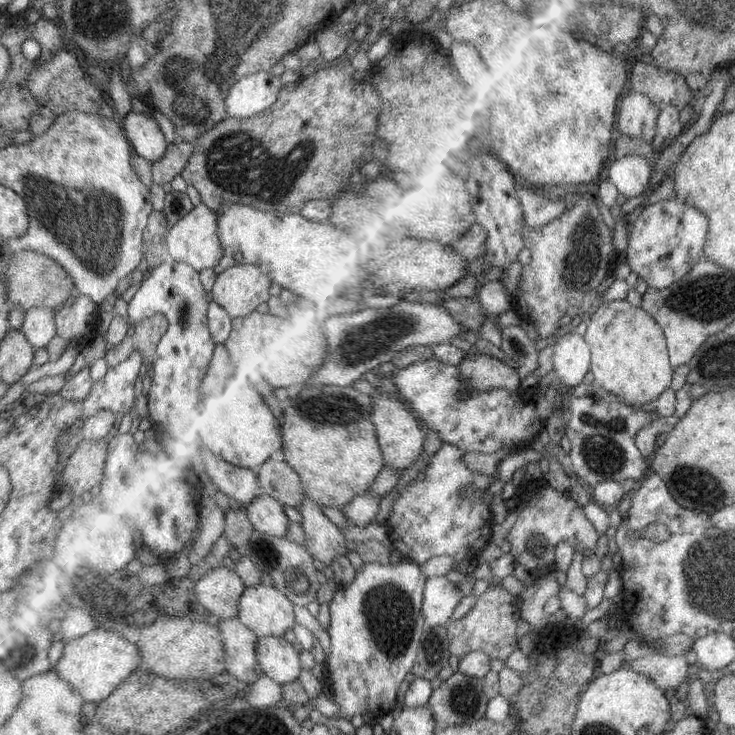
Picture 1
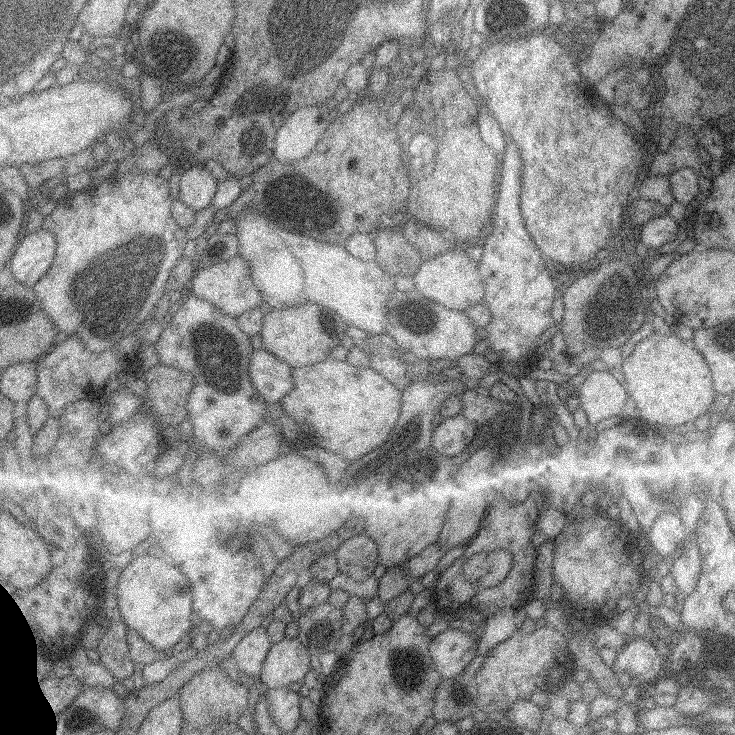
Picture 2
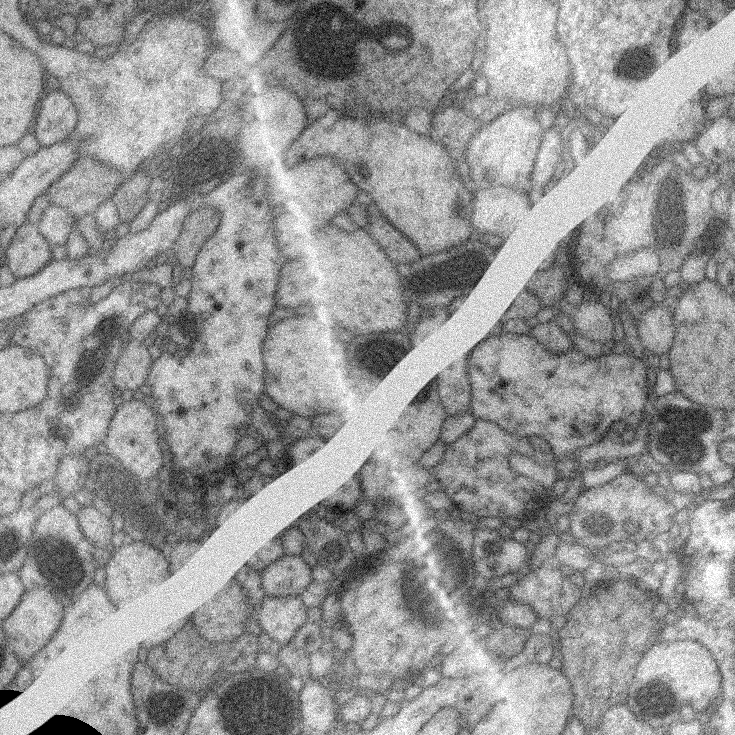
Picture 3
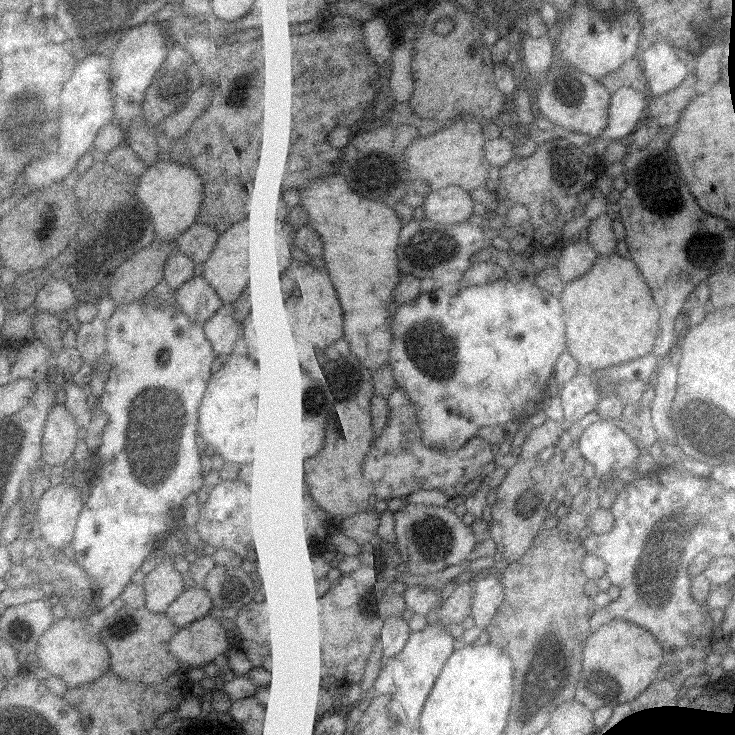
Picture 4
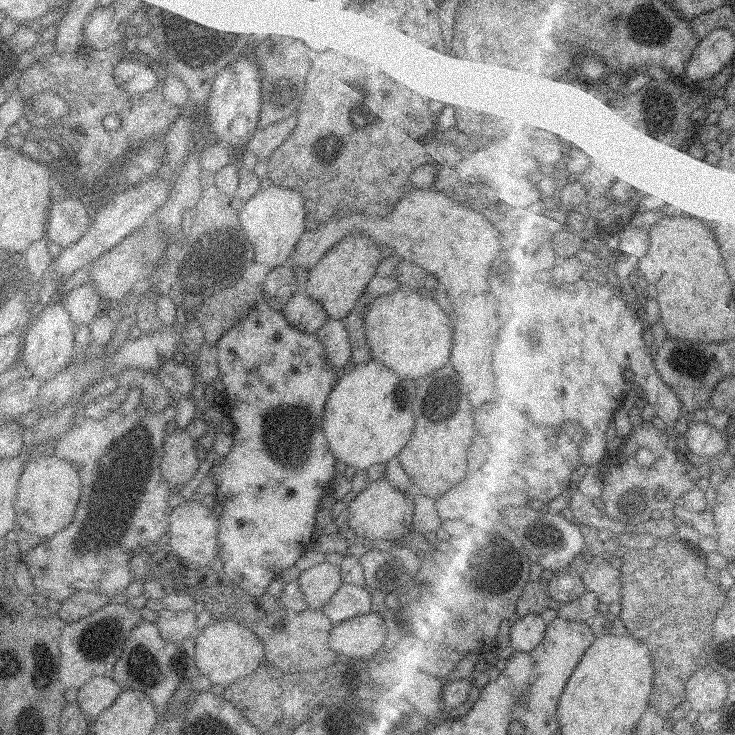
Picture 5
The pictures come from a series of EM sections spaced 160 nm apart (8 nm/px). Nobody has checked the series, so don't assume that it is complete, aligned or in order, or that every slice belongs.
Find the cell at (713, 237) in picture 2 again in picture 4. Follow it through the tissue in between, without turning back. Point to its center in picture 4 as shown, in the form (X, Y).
(731, 146)

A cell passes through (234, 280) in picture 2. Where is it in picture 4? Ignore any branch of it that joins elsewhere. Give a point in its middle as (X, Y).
(174, 193)

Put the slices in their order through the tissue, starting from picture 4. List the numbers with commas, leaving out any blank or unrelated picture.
4, 5, 3, 1, 2

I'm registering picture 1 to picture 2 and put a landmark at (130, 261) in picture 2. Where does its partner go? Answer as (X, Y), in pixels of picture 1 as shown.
(100, 216)

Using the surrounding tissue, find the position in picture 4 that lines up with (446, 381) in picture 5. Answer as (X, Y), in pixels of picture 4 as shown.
(340, 366)

